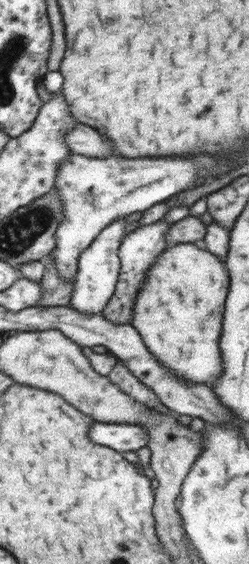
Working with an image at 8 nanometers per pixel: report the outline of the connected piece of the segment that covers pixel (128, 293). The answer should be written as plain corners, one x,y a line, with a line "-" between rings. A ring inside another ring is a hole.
163,218
153,224
140,226
134,232
124,236
119,247
120,273
113,296
102,310
102,315
117,324
130,324
132,319
132,306
137,292
142,285
144,276
157,257
166,249
165,235
169,224

